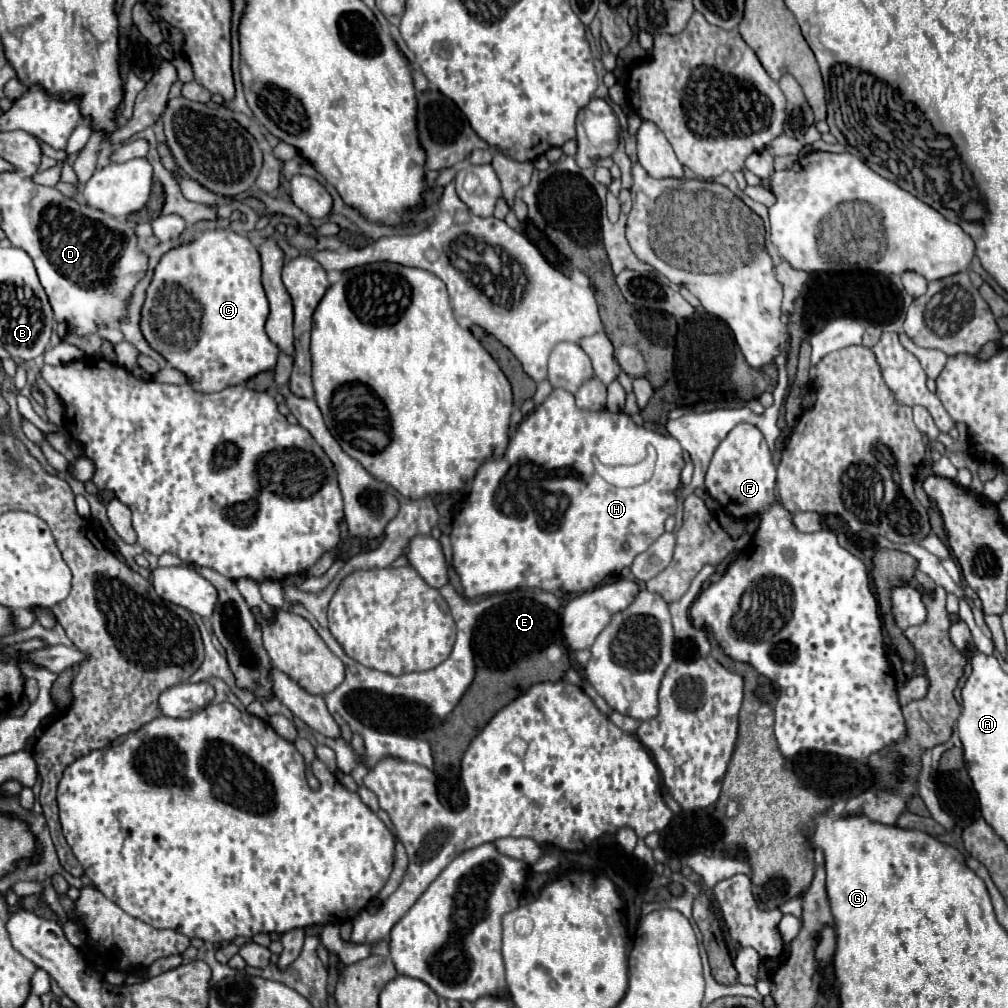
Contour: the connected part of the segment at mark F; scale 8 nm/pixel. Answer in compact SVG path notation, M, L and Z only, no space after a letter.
M748 424L734 428L720 442L708 466L704 482L708 496L722 508L726 508L732 518L740 520L740 518L760 516L762 512L766 512L774 504L774 486L776 486L776 468L772 464L772 454L762 434Z

